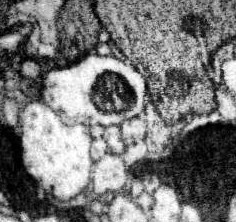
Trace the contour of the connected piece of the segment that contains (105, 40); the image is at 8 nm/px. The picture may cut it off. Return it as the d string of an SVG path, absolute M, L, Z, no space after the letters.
M102 27L102 30L98 36L98 45L96 48L97 55L100 57L108 57L108 55L114 55L116 59L122 59L122 61L128 61L128 63L132 63L118 47L116 47L116 43L112 41L112 37L110 37L110 33Z

